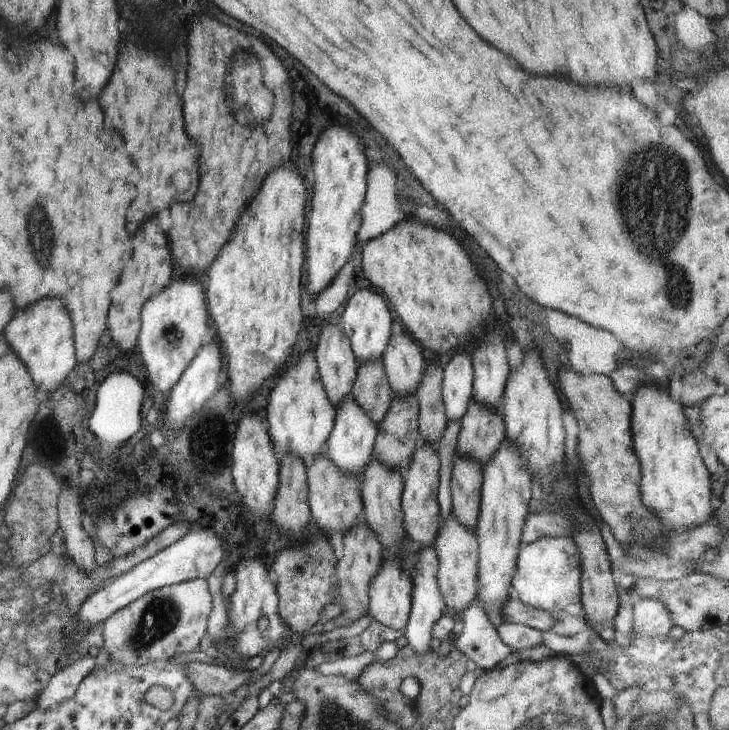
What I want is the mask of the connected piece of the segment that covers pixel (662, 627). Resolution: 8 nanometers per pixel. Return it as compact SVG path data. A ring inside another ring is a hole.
M632 597L632 629L646 636L666 636L674 626L670 610L654 598Z

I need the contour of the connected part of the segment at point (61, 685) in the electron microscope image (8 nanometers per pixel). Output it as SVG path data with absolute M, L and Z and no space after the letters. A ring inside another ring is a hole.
M86 654L84 658L72 662L66 668L62 668L60 672L51 675L51 679L46 688L36 698L37 708L40 710L50 710L60 706L64 700L68 700L74 696L78 685L90 672L96 668L96 658L90 654Z

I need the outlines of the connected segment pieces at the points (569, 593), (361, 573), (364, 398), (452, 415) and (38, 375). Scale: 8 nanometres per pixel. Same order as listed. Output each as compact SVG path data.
M542 537L526 546L520 546L516 570L510 586L524 604L541 611L560 612L566 606L581 602L581 556L572 537Z
M362 518L356 524L352 524L352 528L344 534L342 544L344 544L344 554L336 564L336 578L338 578L336 602L341 605L342 612L335 618L335 626L348 626L369 612L368 586L372 582L372 576L378 572L378 568L382 564L385 550L382 542L378 540L378 536L370 530L370 526Z
M382 358L358 364L350 395L360 408L364 408L374 424L380 424L394 398Z
M456 350L443 368L441 388L447 420L458 422L473 400L474 370L470 354Z
M44 298L40 300L40 304L36 302L34 306L28 306L24 310L16 309L12 320L6 324L3 334L12 351L26 364L39 394L60 386L62 380L76 367L72 322L68 310L62 306L58 298L50 298L50 300Z

